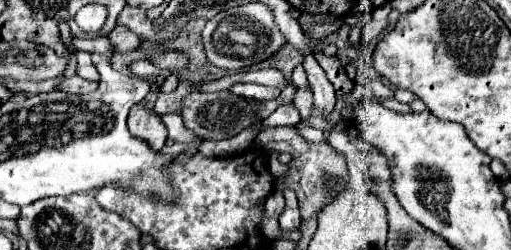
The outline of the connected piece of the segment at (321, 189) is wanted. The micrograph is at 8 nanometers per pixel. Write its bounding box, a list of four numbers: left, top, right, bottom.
[254,126,348,220]

